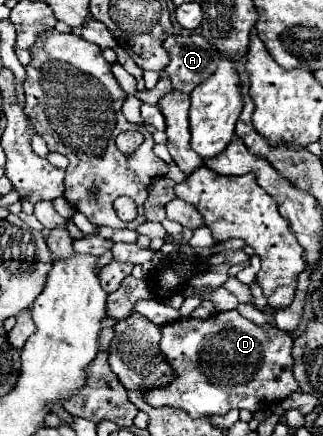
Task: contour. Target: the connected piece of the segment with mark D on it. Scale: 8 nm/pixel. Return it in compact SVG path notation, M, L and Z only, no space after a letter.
M229 310L205 320L181 318L165 324L161 332L161 350L177 380L147 390L145 400L151 406L175 406L193 418L223 414L231 408L267 412L277 402L299 392L299 384L293 378L293 338L279 328L257 326L237 310Z

